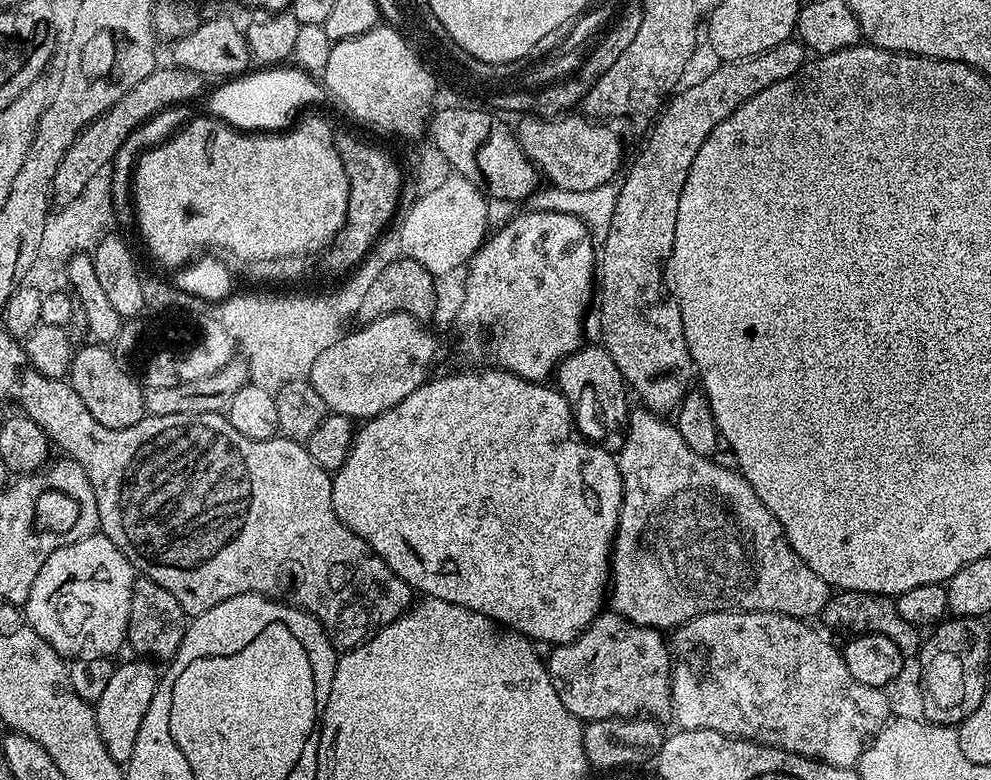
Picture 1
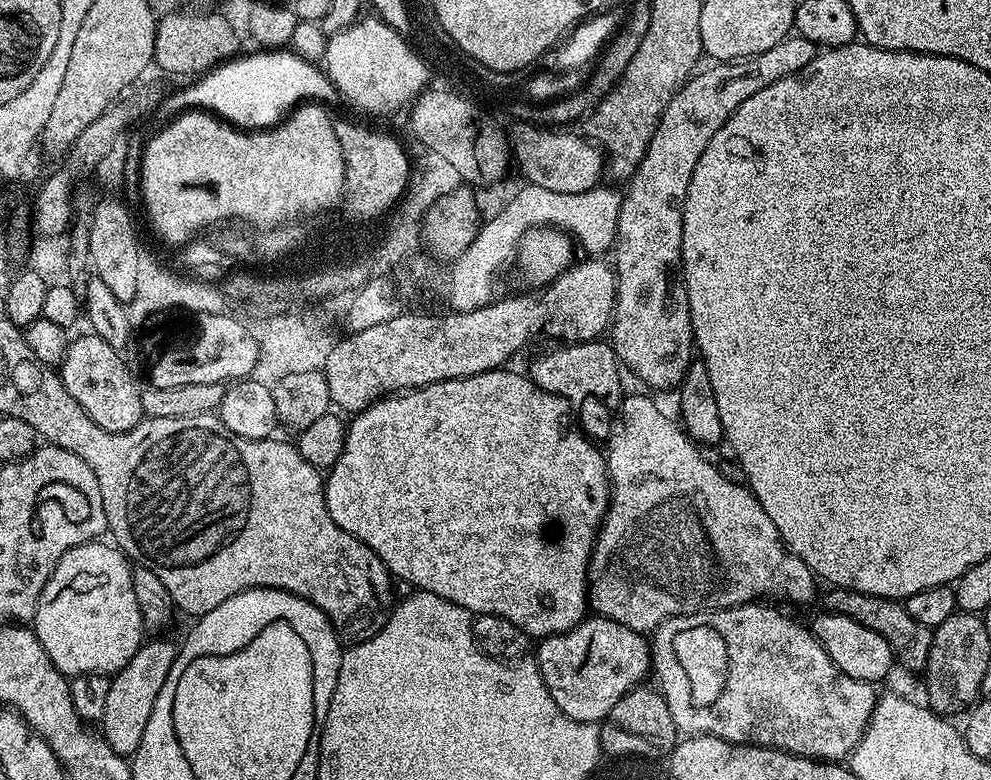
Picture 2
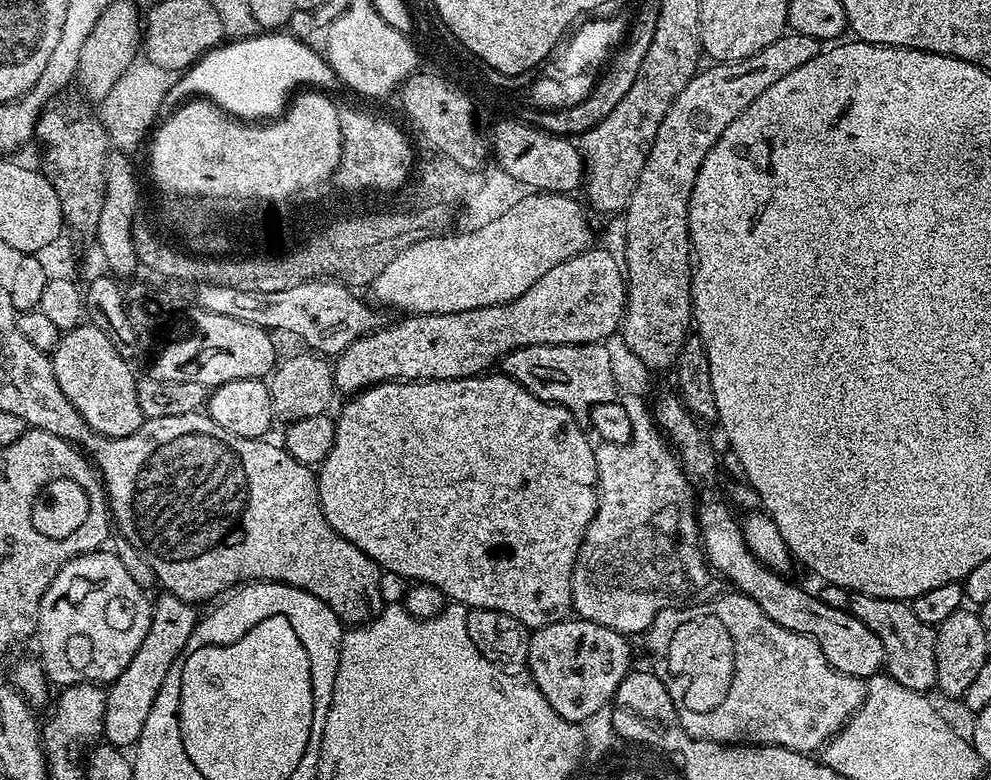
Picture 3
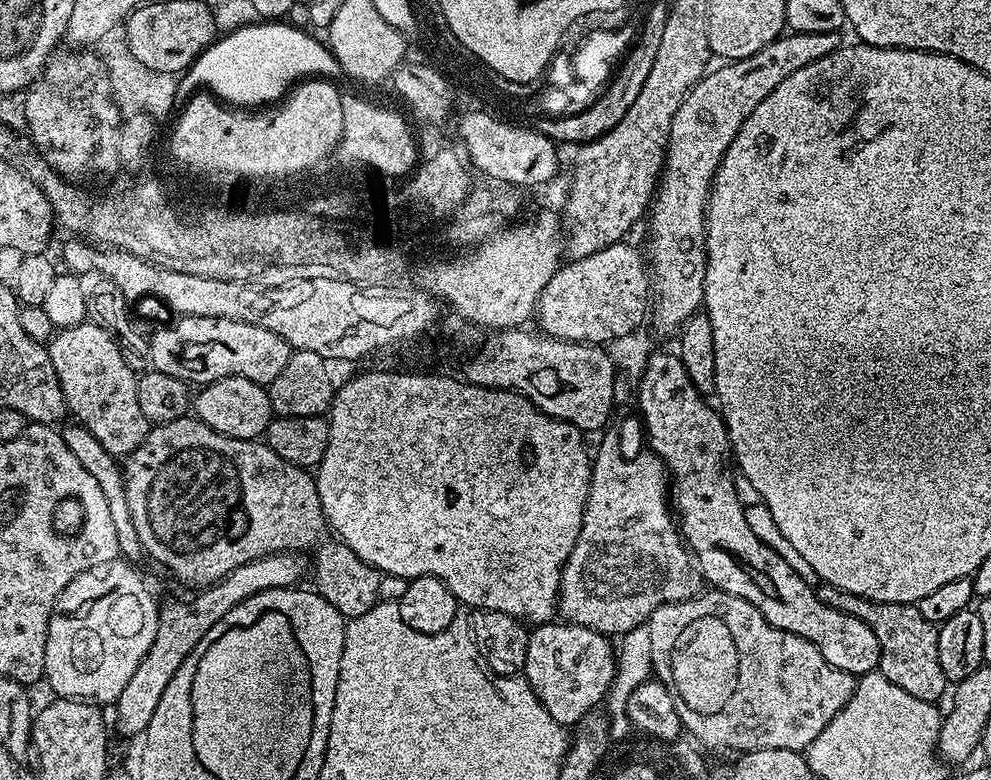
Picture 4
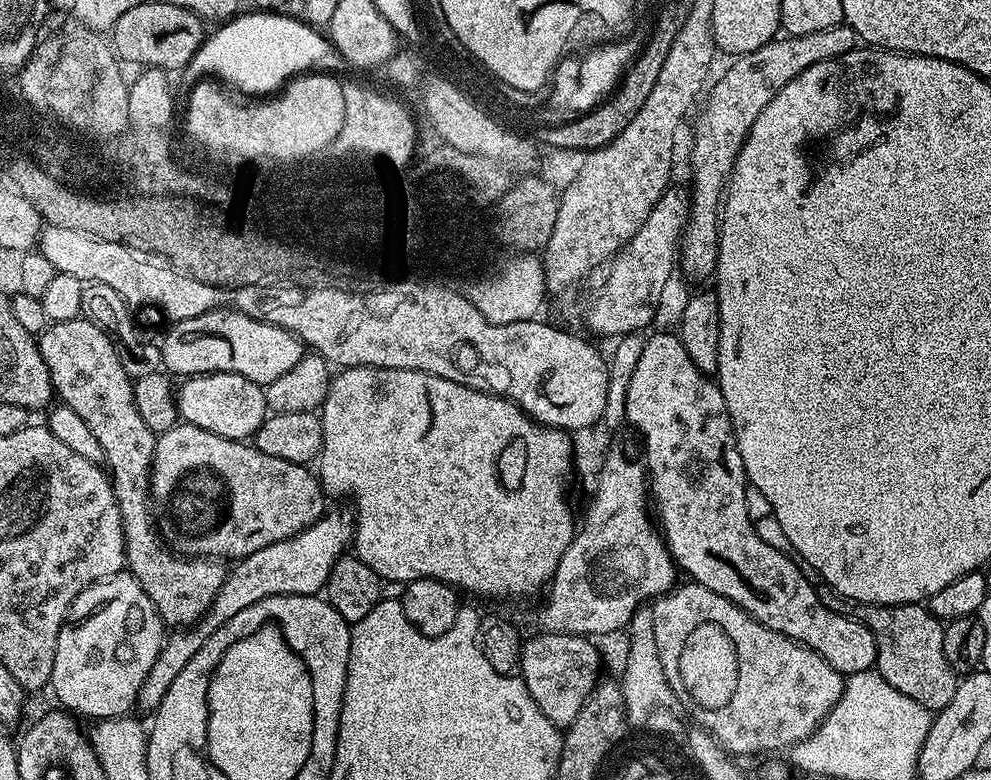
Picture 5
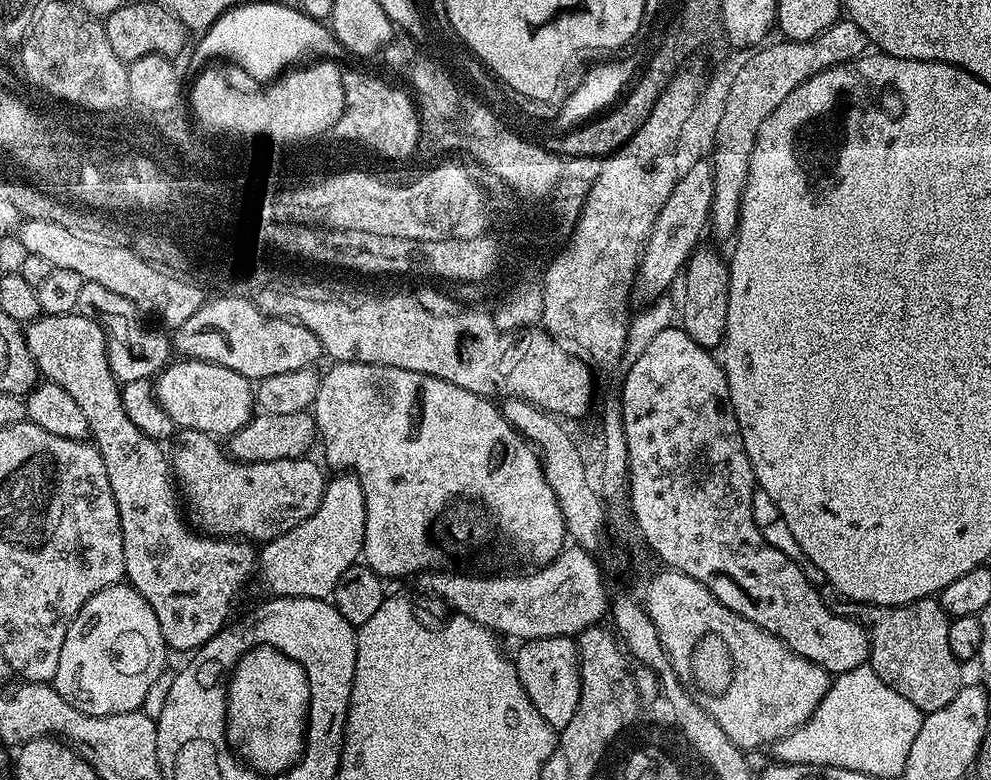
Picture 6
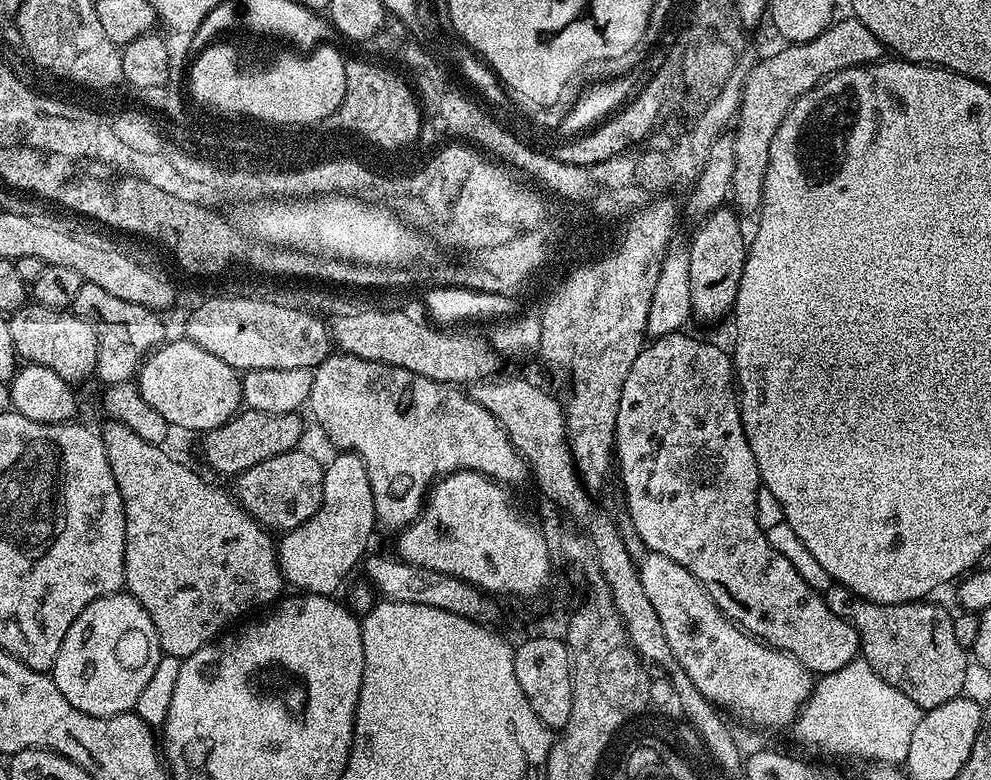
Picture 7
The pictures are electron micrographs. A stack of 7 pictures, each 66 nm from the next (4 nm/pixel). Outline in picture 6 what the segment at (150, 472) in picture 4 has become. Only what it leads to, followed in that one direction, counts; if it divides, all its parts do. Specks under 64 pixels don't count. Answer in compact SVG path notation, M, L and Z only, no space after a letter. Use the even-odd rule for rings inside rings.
M186 428L175 433L172 452L170 448L174 479L183 499L184 496L188 499L186 516L193 529L213 538L267 542L298 526L298 522L318 510L324 497L326 475L325 469L312 458L245 464L216 444L219 443L207 432Z

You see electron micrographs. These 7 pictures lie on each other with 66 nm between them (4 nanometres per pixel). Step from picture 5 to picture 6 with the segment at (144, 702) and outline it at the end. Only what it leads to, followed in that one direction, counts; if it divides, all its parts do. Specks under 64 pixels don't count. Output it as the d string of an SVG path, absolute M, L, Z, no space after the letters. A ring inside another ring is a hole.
M336 474L324 485L324 497L318 510L298 526L267 541L258 552L258 580L269 588L272 596L309 596L319 600L331 597L340 584L342 574L361 559L366 538L366 498L355 474Z

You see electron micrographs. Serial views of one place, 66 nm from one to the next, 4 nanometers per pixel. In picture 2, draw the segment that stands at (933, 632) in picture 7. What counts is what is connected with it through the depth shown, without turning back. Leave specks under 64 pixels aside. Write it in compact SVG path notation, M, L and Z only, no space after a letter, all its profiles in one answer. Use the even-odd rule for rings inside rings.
M833 587L825 594L823 607L827 611L849 616L854 622L882 634L882 638L886 638L886 642L892 647L892 655L899 667L901 664L902 667L909 668L916 674L923 673L924 669L927 668L933 629L914 622L914 618L910 618L910 614L906 614L901 601L882 598L849 588Z

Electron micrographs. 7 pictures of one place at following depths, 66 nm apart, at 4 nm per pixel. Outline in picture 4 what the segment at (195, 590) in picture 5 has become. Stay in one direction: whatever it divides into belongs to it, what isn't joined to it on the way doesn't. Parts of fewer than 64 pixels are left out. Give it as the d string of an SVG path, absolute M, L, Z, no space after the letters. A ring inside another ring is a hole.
M85 322L73 328L61 328L47 345L67 411L77 416L78 424L90 432L111 456L127 458L147 438L150 425L142 406L138 406L137 373L126 362L116 338L99 324Z

